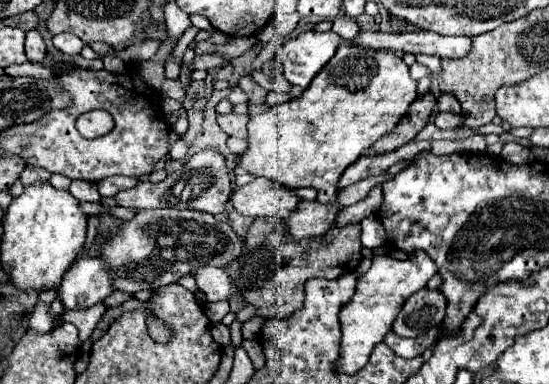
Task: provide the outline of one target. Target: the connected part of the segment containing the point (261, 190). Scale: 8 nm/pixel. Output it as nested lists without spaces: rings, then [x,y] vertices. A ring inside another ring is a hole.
[[[255,178],[251,184],[245,184],[241,188],[235,190],[235,194],[231,196],[231,206],[243,214],[243,216],[281,216],[281,218],[287,218],[291,216],[295,210],[297,210],[297,204],[301,202],[301,198],[295,194],[293,188],[281,184],[281,182],[275,182],[271,178]]]

